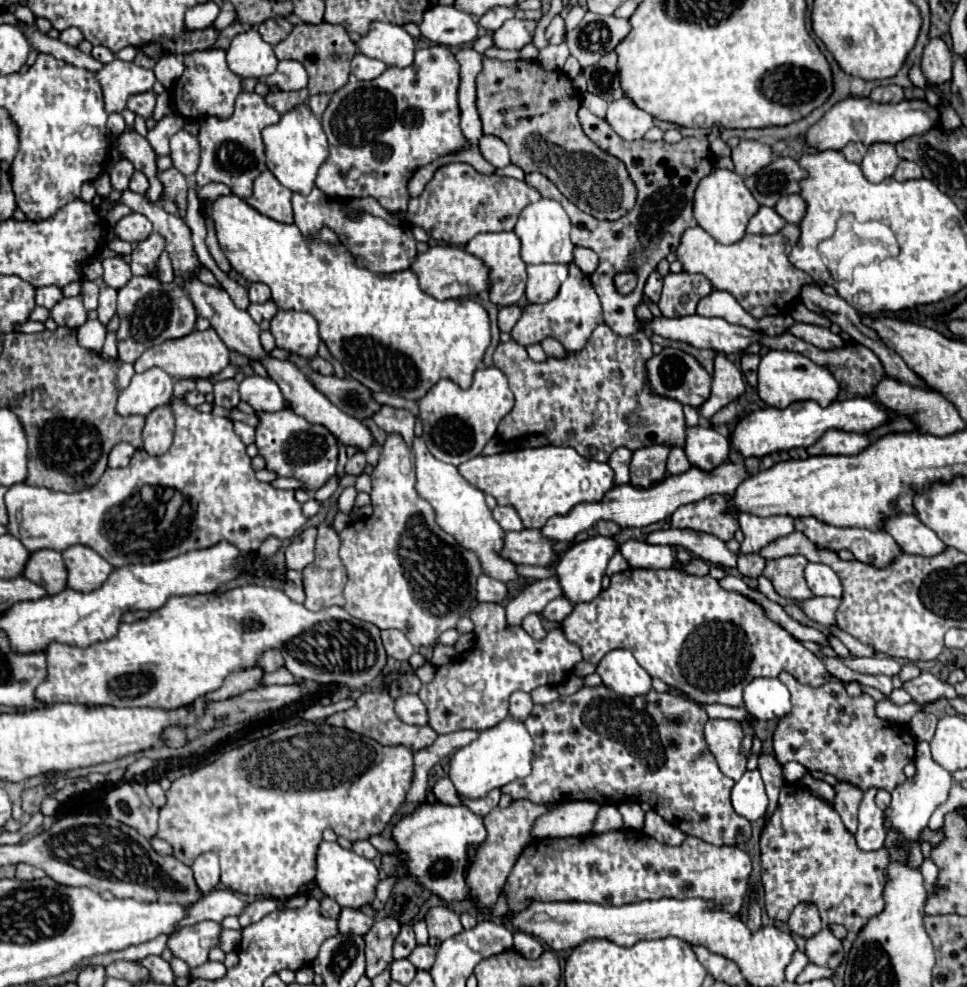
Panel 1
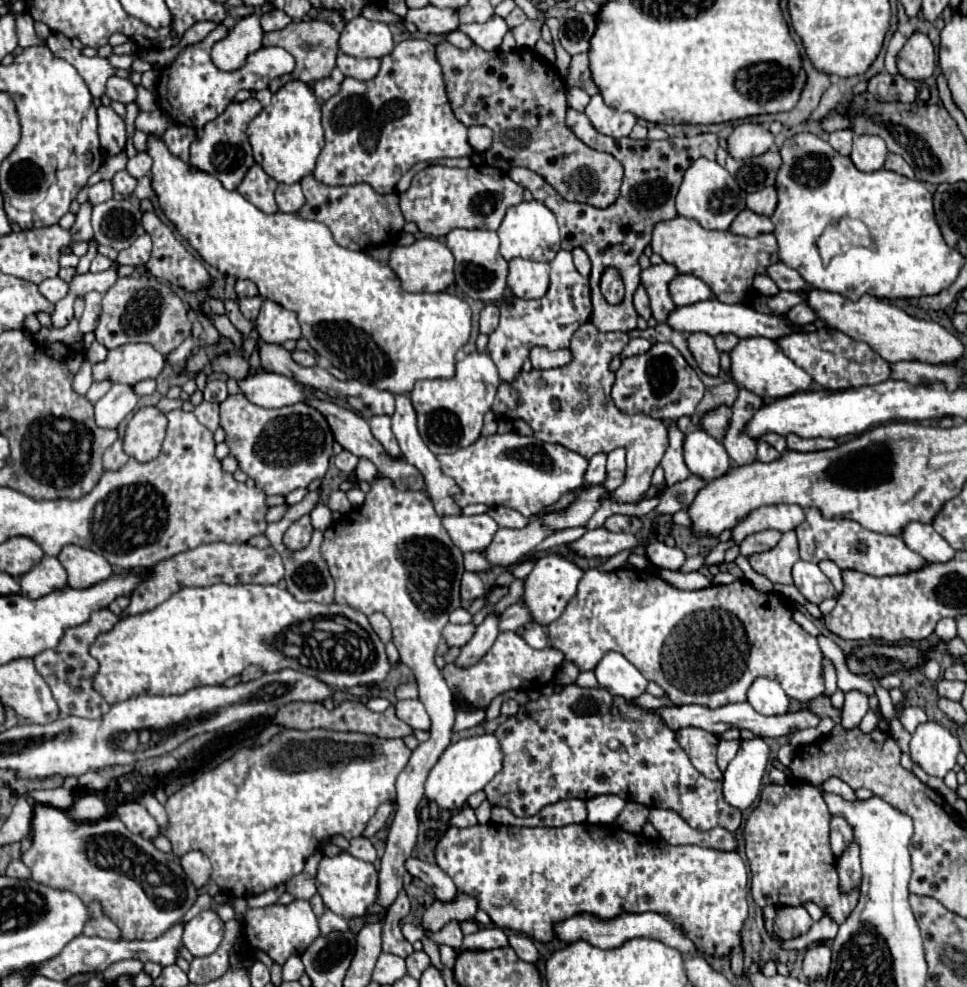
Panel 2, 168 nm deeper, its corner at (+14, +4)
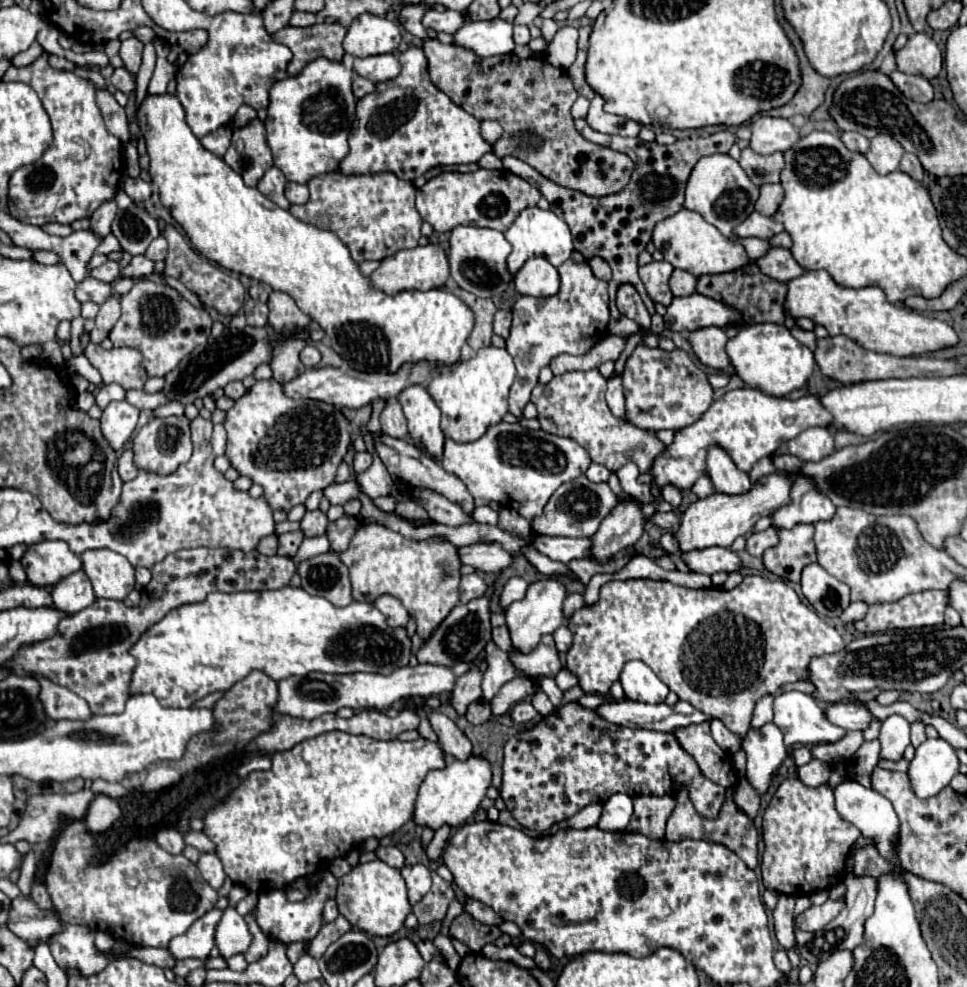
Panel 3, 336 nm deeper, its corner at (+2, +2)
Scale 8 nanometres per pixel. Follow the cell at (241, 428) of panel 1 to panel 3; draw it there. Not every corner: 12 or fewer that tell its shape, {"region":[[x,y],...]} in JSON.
{"region":[[216,424],[212,434],[214,457],[224,454],[226,430]]}

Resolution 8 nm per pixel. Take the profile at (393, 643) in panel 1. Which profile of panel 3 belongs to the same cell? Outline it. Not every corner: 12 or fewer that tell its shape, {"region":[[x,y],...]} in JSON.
{"region":[[390,594],[374,600],[392,628],[408,624],[408,612]]}

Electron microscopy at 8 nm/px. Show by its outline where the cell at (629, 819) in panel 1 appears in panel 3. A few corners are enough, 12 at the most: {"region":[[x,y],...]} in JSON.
{"region":[[666,794],[634,796],[628,832],[664,838],[676,806]]}

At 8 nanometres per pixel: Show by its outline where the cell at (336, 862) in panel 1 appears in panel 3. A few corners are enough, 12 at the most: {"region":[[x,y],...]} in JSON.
{"region":[[358,864],[340,878],[338,910],[372,936],[412,912],[398,868]]}

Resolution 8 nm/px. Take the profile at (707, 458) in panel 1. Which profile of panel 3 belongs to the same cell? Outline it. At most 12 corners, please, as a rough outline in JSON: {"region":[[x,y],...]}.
{"region":[[718,446],[710,448],[708,476],[716,492],[744,494],[748,474]]}

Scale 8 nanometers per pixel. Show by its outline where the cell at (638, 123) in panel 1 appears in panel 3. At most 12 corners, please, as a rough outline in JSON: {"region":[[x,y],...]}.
{"region":[[590,100],[586,122],[602,134],[638,136],[640,124]]}

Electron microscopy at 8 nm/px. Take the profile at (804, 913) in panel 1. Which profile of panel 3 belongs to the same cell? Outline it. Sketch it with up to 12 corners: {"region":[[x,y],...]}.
{"region":[[844,898],[810,906],[798,916],[806,932],[822,930],[844,908]]}

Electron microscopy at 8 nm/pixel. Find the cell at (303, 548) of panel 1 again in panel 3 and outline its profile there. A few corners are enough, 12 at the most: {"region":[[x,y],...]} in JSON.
{"region":[[322,510],[306,512],[300,522],[304,536],[326,532],[328,518]]}

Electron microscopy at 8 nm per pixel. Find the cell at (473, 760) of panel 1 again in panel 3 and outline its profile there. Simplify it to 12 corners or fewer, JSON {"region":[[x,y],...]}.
{"region":[[470,756],[430,770],[414,824],[458,828],[490,784],[488,760]]}

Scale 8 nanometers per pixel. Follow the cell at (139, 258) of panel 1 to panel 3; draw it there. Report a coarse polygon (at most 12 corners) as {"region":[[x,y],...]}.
{"region":[[164,236],[150,242],[144,256],[154,262],[166,258],[168,242]]}

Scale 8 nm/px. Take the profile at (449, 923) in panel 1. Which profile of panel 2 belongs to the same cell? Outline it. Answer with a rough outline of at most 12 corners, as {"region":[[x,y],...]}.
{"region":[[448,922],[438,932],[424,928],[436,944],[458,948],[462,932],[458,922]]}

